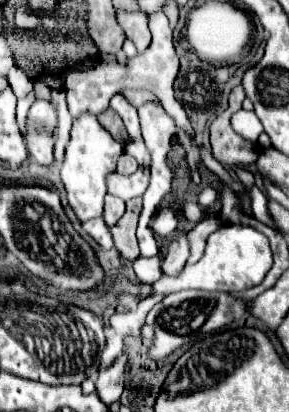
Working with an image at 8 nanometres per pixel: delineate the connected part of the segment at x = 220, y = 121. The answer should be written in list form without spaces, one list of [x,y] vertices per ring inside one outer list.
[[[241,86],[231,90],[229,96],[229,108],[217,116],[210,125],[210,144],[215,160],[219,160],[225,166],[249,166],[259,156],[259,146],[243,140],[229,124],[229,118],[233,112],[241,108],[241,102],[245,98],[245,92]]]

